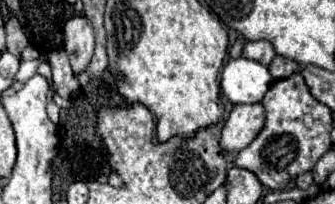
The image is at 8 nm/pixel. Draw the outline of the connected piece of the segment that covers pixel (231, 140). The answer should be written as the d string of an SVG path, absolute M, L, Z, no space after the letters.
M261 103L235 105L221 129L219 137L221 149L239 153L257 137L257 133L263 129L263 123L265 123L265 111Z

